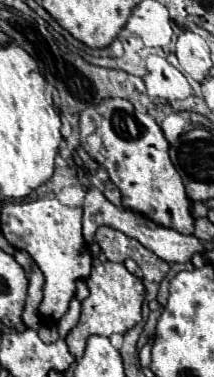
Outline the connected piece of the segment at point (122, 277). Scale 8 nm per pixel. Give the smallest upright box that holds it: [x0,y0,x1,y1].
[65,243,145,359]

